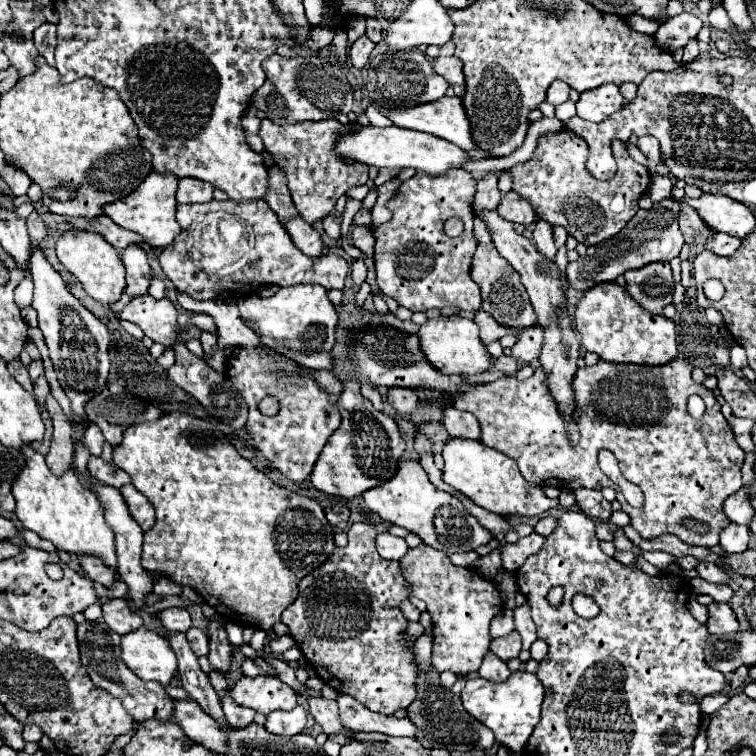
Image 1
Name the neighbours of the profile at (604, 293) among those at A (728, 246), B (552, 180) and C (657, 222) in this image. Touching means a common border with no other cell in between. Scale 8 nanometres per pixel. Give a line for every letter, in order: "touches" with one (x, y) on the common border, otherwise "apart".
A: apart
B: apart
C: touches (598, 283)

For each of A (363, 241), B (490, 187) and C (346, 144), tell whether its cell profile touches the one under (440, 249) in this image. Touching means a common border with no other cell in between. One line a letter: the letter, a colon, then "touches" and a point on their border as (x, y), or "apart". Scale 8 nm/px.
A: touches (374, 243)
B: touches (473, 197)
C: touches (440, 174)

